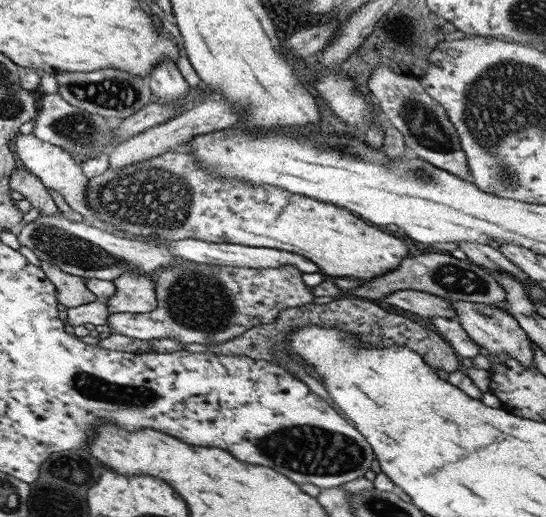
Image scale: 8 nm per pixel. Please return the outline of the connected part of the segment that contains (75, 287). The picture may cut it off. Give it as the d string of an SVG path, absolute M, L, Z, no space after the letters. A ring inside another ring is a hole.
M41 261L40 268L55 287L58 303L65 305L68 309L94 302L97 299L96 295L87 289L83 278L68 275L63 269L59 269L49 261Z

